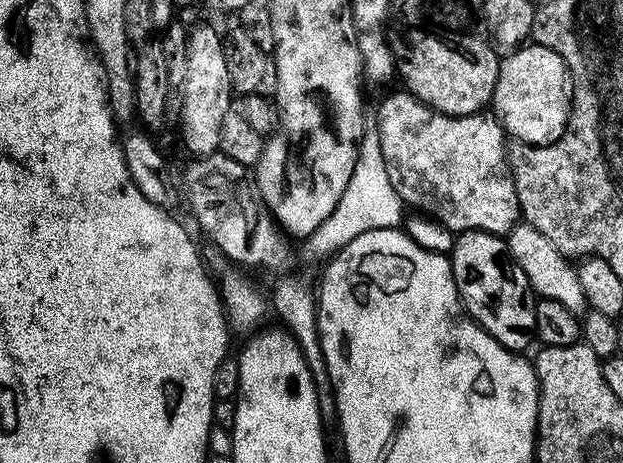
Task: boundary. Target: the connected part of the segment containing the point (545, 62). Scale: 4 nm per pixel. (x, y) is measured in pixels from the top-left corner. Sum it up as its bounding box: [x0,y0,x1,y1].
[492,44,576,146]

